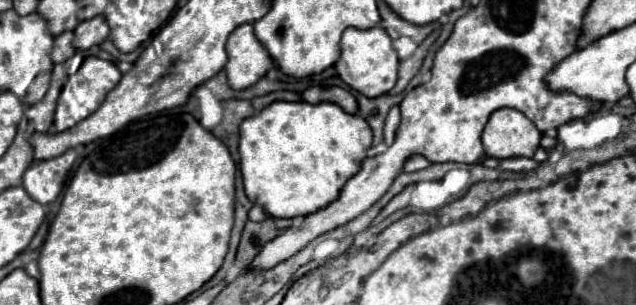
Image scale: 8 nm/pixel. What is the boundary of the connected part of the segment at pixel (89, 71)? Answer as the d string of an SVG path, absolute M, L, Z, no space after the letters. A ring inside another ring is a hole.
M87 56L83 60L81 68L73 76L69 76L69 80L65 84L65 90L63 90L61 98L59 98L57 112L55 112L55 128L57 128L57 132L67 130L67 128L75 126L77 122L81 122L83 118L87 118L89 114L93 114L101 106L105 96L117 86L119 80L121 80L121 72L119 72L119 68L113 62L101 60L97 56ZM75 100L79 102L81 112L75 112Z

